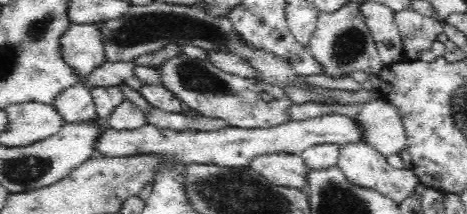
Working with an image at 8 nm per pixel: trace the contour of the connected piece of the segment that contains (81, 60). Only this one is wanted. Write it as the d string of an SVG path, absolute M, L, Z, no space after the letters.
M98 24L69 25L60 38L60 58L78 80L84 80L94 68L107 61Z

